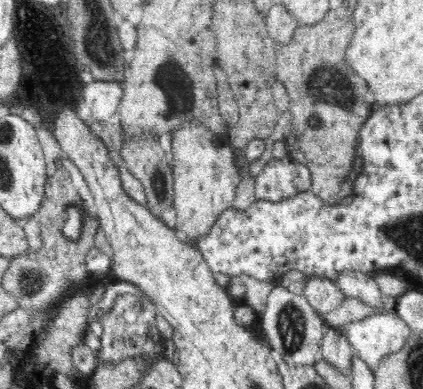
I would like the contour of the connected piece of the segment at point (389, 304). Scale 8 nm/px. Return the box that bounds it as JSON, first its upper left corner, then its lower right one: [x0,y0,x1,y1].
[336,271,397,314]

